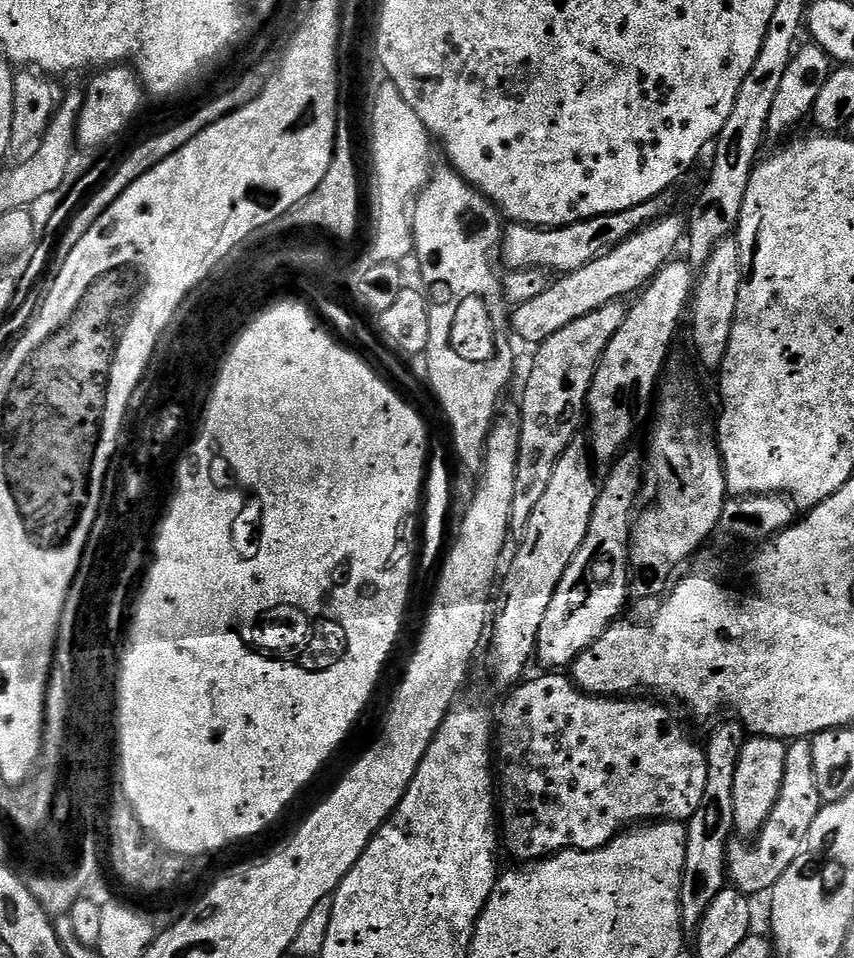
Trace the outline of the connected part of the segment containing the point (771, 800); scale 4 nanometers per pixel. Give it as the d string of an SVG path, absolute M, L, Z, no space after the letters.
M753 735L745 739L742 758L738 758L738 771L734 774L734 826L741 837L752 838L760 833L770 810L778 802L782 778L786 774L788 744L771 736Z

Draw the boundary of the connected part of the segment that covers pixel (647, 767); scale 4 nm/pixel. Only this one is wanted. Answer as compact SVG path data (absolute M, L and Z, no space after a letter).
M571 675L564 676L536 676L533 680L525 679L523 682L517 683L511 689L512 692L504 700L504 705L500 708L500 716L498 712L498 727L494 732L494 772L498 777L498 820L502 825L502 844L508 847L508 852L516 860L524 860L520 862L539 862L557 852L566 852L575 850L578 852L589 852L590 850L598 850L602 846L606 846L615 836L620 835L629 826L639 825L641 822L686 822L694 814L694 810L698 810L698 805L702 802L702 794L706 791L706 758L704 757L704 748L696 745L694 741L688 737L686 729L680 725L680 720L668 708L663 708L660 704L655 704L652 700L632 700L636 698L617 698L614 696L591 696L588 692L581 692L576 687Z

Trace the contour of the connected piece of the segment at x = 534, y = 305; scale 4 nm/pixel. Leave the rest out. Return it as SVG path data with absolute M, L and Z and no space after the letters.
M669 214L661 216L655 224L649 224L641 232L635 232L622 246L610 250L602 258L594 258L582 270L565 272L553 279L548 288L538 298L530 298L530 302L515 305L510 312L510 328L531 346L539 346L546 342L558 330L570 326L570 322L578 322L578 318L586 318L586 314L594 314L594 310L602 310L602 306L623 301L624 296L639 293L651 284L660 269L677 255L676 247L681 247L686 236L685 217Z

